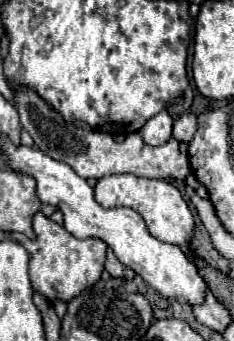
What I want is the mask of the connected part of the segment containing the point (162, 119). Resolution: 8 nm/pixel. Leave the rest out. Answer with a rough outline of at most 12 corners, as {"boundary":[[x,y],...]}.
{"boundary":[[162,111],[140,129],[148,145],[172,137],[172,117]]}

